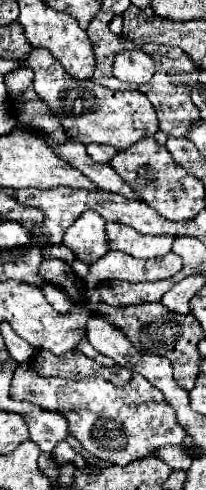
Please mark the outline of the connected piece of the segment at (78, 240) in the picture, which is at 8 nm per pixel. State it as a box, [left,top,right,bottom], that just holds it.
[63,213,107,265]

